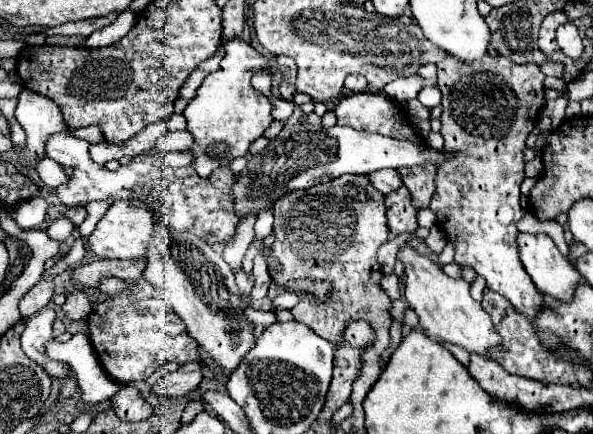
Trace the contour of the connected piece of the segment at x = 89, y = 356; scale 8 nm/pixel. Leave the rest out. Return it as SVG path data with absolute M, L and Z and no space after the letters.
M86 330L76 332L68 342L50 340L46 344L46 356L50 360L58 360L58 362L72 366L76 380L80 380L82 402L86 402L90 406L110 400L114 396L114 392L120 388L118 382L112 382L108 378L108 374L104 374L94 350L92 350Z

